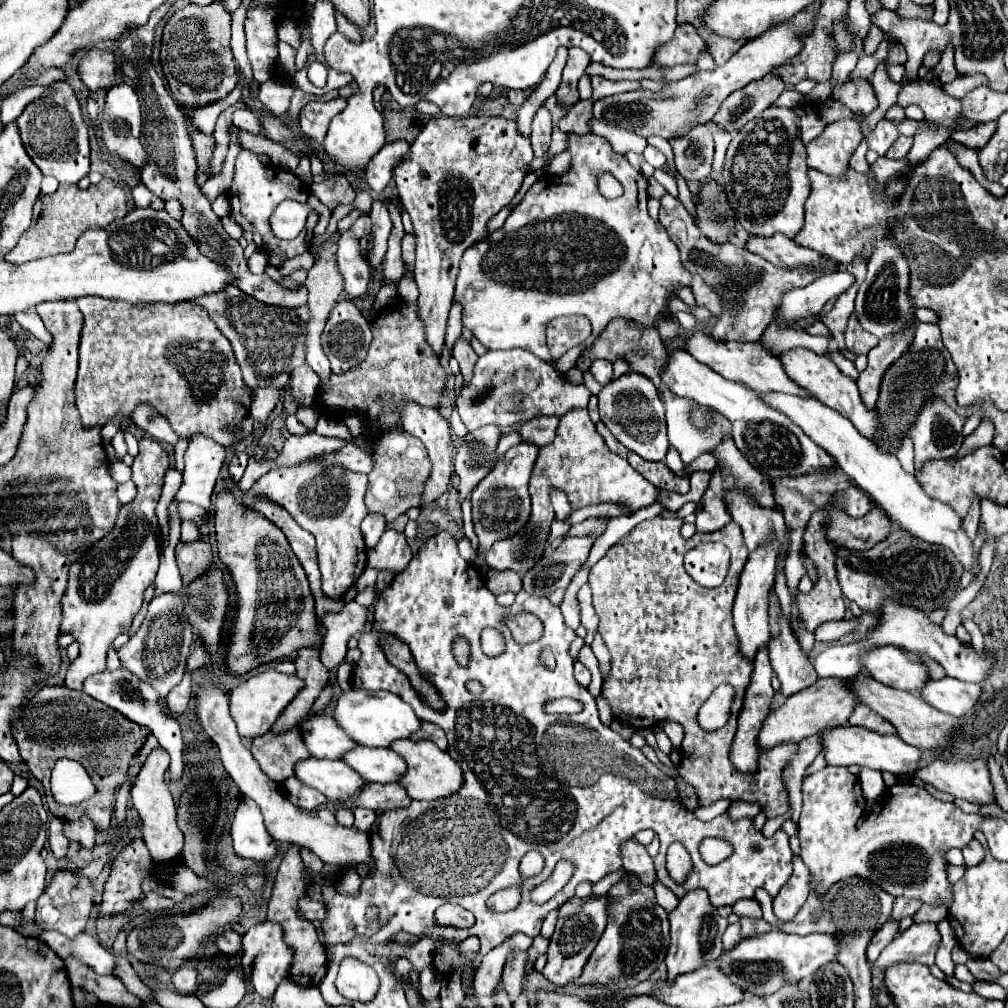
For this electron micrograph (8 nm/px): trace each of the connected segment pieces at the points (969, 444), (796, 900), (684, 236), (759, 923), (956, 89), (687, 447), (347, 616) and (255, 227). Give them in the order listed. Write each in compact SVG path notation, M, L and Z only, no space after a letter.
M984 418L984 420L980 422L980 426L974 430L974 434L966 436L964 446L960 448L958 456L964 456L964 454L966 454L968 450L972 450L972 448L992 444L992 438L994 438L994 422L992 422L990 418Z
M796 856L792 878L772 902L772 908L778 920L790 920L802 908L802 904L808 898L808 880L810 880L810 874L806 872L806 866L802 864L802 860Z
M670 194L662 196L662 206L660 206L660 224L666 228L670 240L678 246L682 262L688 272L700 274L710 286L716 288L716 292L722 296L722 306L724 312L718 318L712 338L720 342L736 340L736 342L758 342L762 336L762 330L770 324L774 310L782 302L782 296L794 288L804 288L818 280L820 276L832 274L838 270L838 262L824 256L822 258L822 268L810 268L810 266L796 266L796 268L780 268L770 264L768 260L748 252L742 246L724 242L716 244L708 240L700 228L696 226L694 218L686 212L682 202Z
M740 918L740 926L742 926L742 938L754 938L758 934L768 934L772 928L768 924L764 924L764 920L750 920L750 918Z
M958 76L954 82L944 86L944 92L954 98L962 98L970 88L976 88L976 84L986 84L986 80L982 80L982 76Z
M662 386L662 400L664 400L664 406L666 406L666 424L668 424L668 440L670 444L680 452L680 458L682 462L692 462L696 460L700 454L704 452L710 452L718 446L720 438L724 432L730 432L730 424L724 416L720 416L716 413L713 417L713 422L706 428L706 430L700 430L698 426L692 424L690 420L690 414L694 412L696 408L696 402L694 400L688 400L688 398L678 398L676 394L670 392L670 388Z
M356 600L348 602L342 612L328 614L324 618L326 636L320 650L322 664L332 672L336 666L344 662L346 656L346 642L350 636L364 632L368 622L368 608L360 606Z
M244 150L242 152L242 180L232 182L232 188L228 190L230 210L232 210L232 216L236 218L236 222L240 224L240 228L244 232L250 232L254 244L260 250L264 250L268 256L294 258L294 256L300 256L300 254L308 252L308 248L312 244L313 230L318 222L318 215L313 212L308 215L305 228L298 235L298 238L280 240L280 238L270 234L268 218L276 210L276 206L282 200L288 200L288 198L296 200L296 202L306 202L308 200L308 188L302 184L302 180L296 174L292 174L292 172L284 170L284 168L278 168L278 166L272 166L272 164L270 166L260 164L260 160L258 160L258 156L254 152Z

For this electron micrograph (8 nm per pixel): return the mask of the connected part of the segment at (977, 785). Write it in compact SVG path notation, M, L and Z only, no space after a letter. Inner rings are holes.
M934 760L928 768L914 772L914 776L972 804L992 804L996 800L988 764L984 760Z

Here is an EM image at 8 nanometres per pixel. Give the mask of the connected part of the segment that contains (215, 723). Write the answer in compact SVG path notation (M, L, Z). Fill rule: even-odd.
M206 672L206 678L208 678L208 684L202 684L202 688L198 692L198 706L196 706L200 724L202 724L204 732L216 742L220 756L222 756L222 764L224 764L226 772L230 774L230 778L234 780L234 784L242 784L242 794L250 796L260 806L264 824L266 824L266 830L270 832L270 836L282 844L306 846L324 864L332 864L332 866L340 866L340 868L344 868L346 864L362 864L362 862L370 860L370 844L368 844L366 832L360 832L354 826L350 826L350 828L340 826L334 818L334 812L328 808L316 808L316 810L304 812L304 810L296 808L294 804L290 804L280 794L280 786L260 770L252 752L244 746L244 742L236 730L236 724L230 716L228 696L222 694L222 690L212 682L214 676L210 672ZM296 810L298 810L298 814L296 814Z

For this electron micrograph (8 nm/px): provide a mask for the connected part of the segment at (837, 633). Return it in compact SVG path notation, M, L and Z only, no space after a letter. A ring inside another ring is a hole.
M856 618L838 622L826 622L826 624L822 624L822 628L818 628L818 632L814 632L814 636L816 636L818 642L834 642L834 640L842 638L844 634L852 632L854 626L856 626Z

